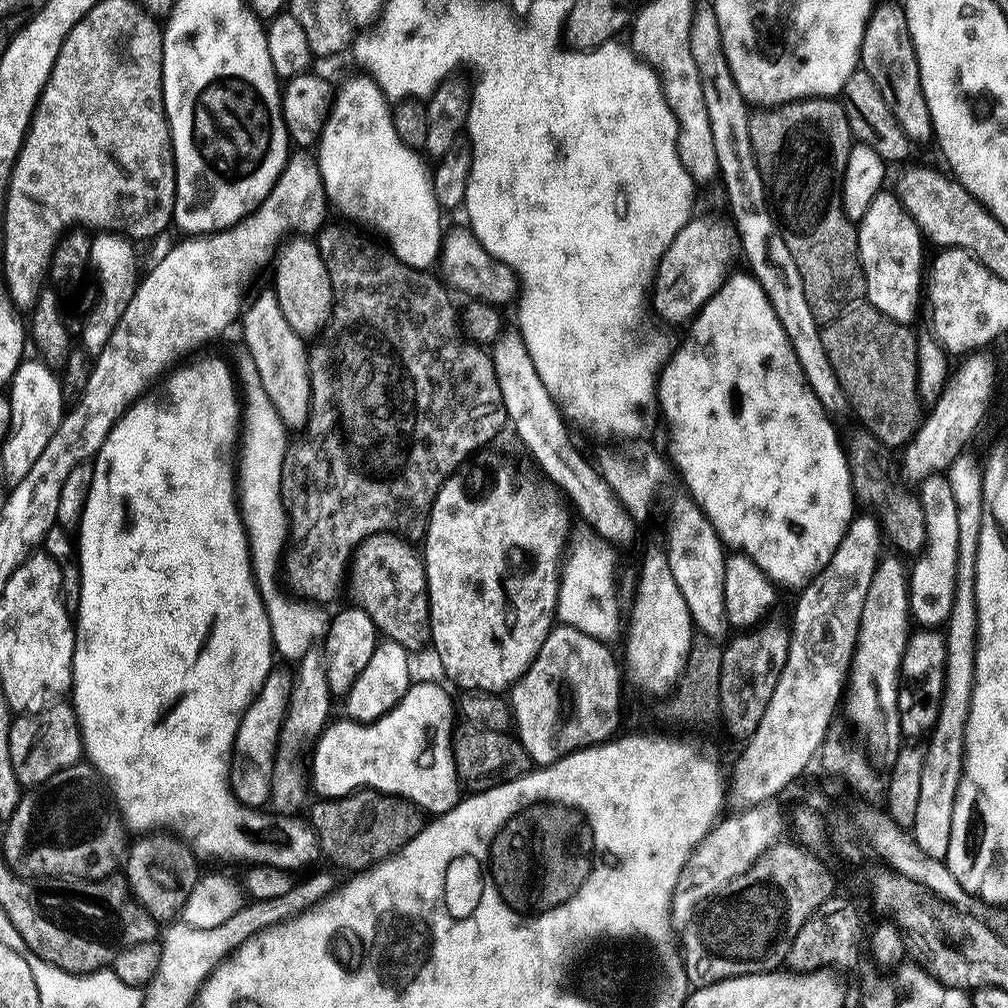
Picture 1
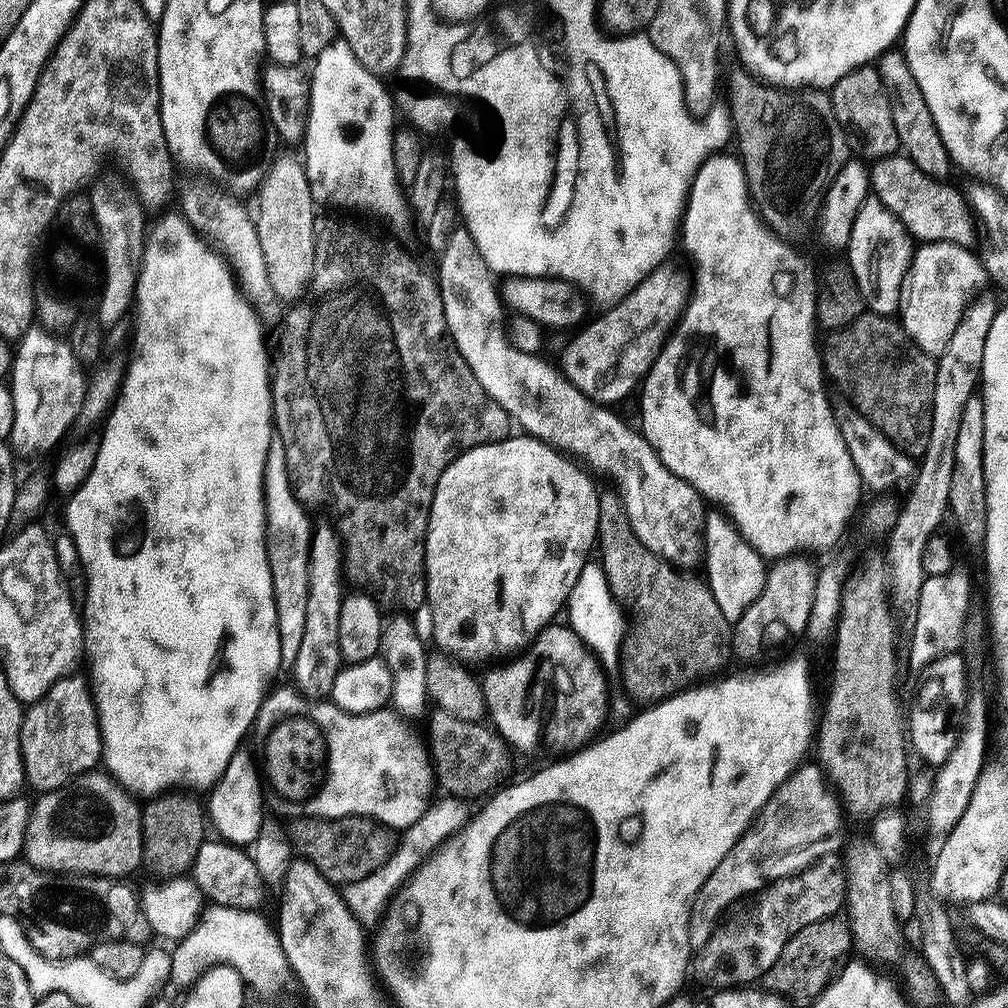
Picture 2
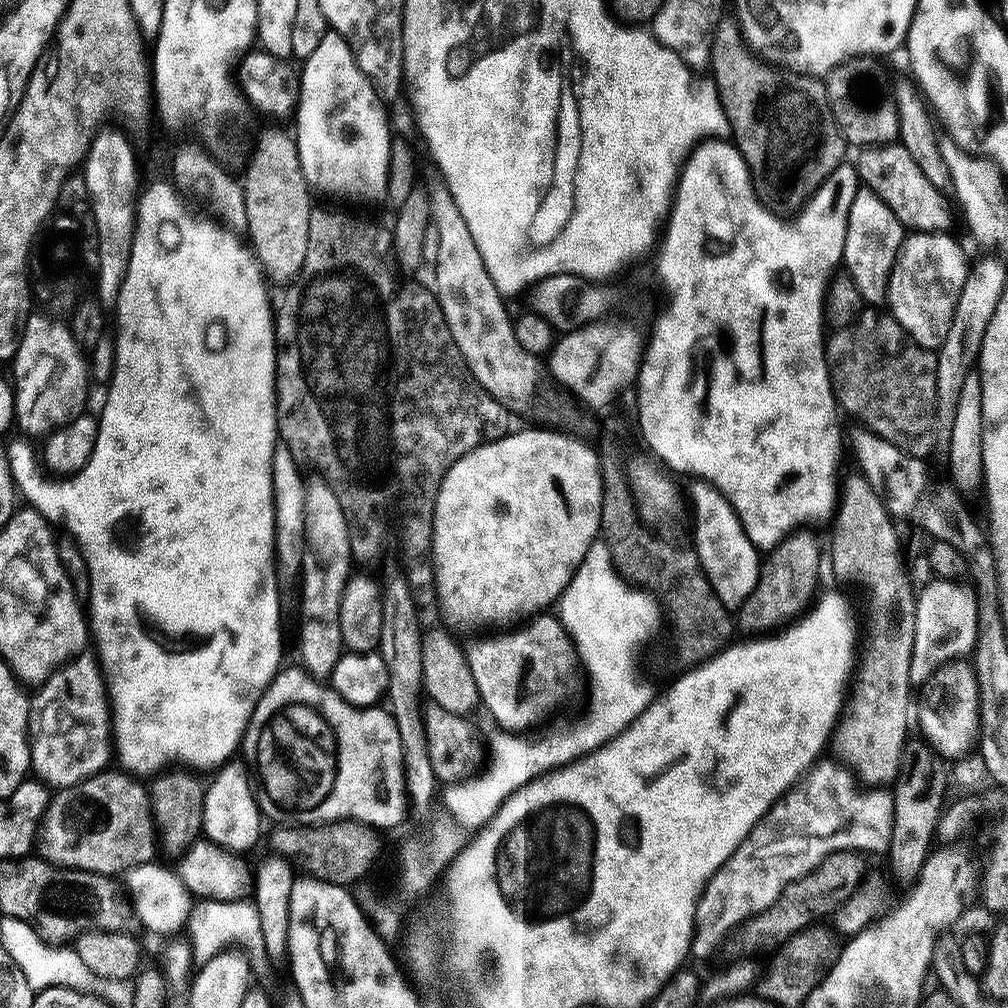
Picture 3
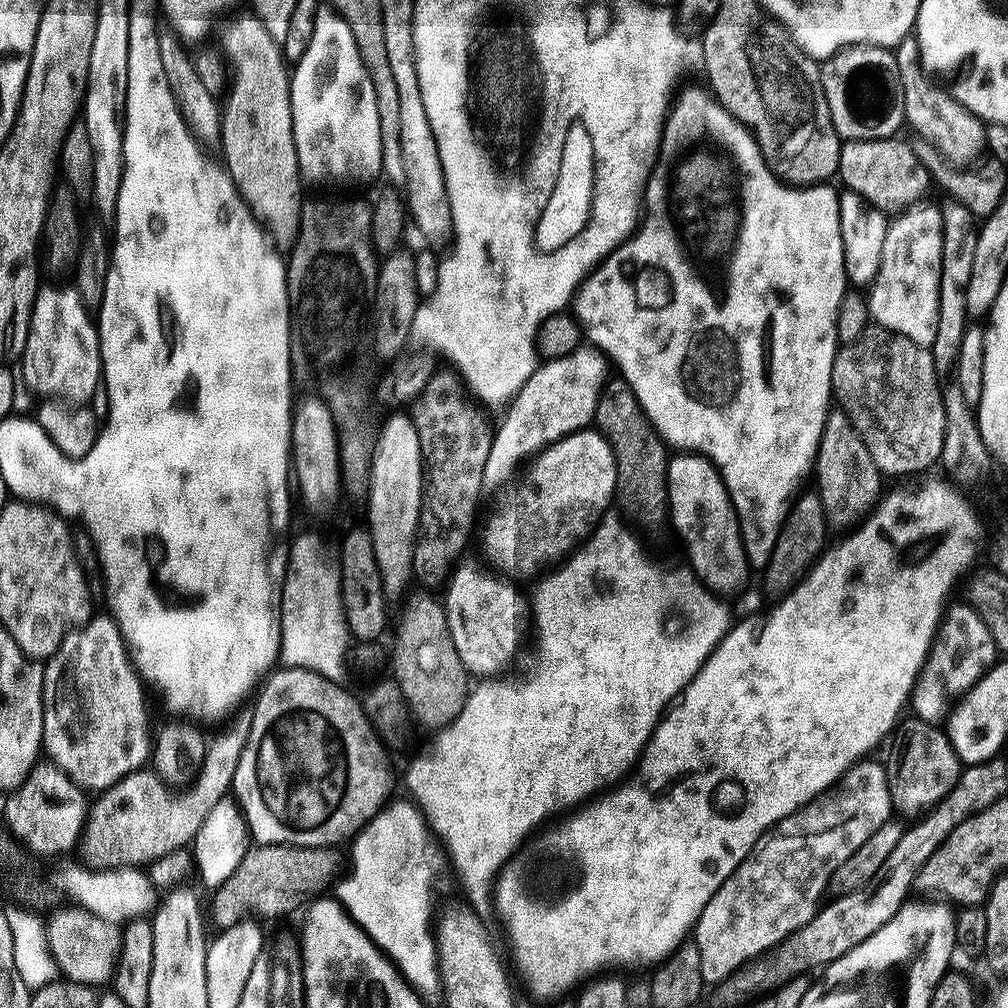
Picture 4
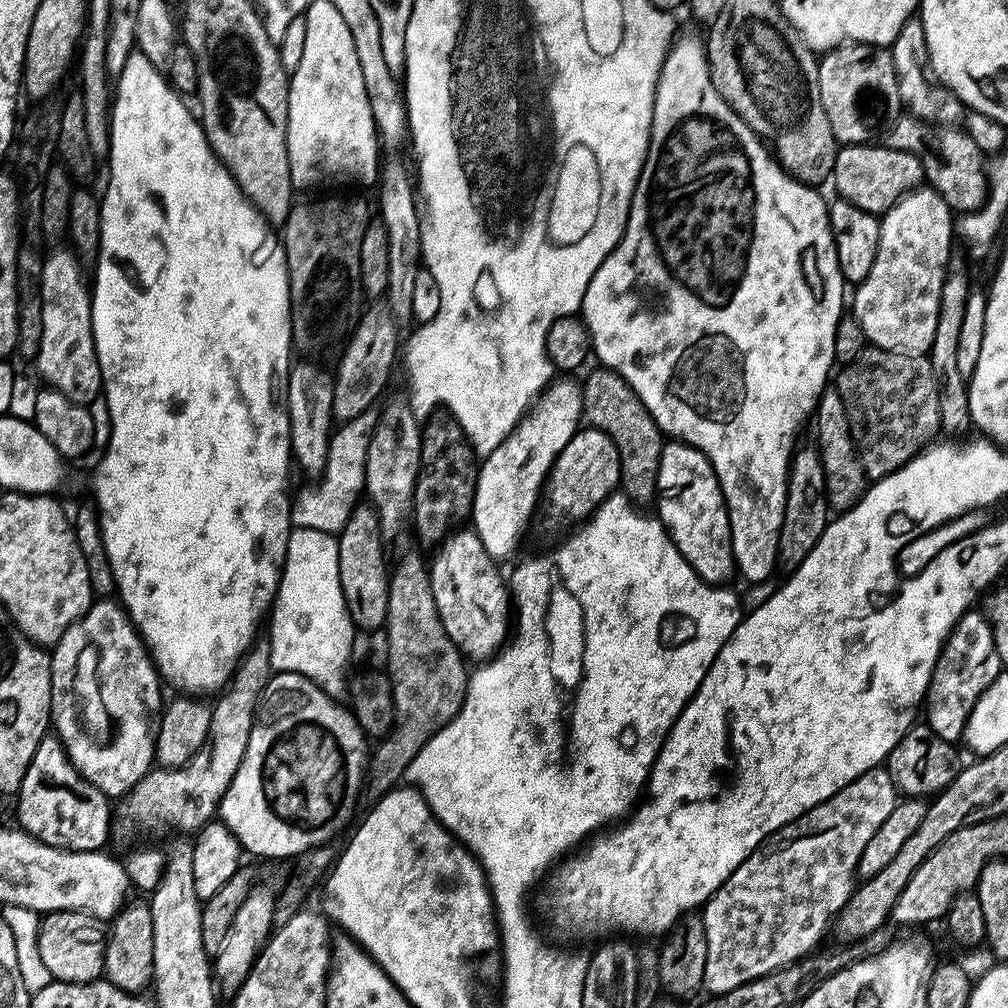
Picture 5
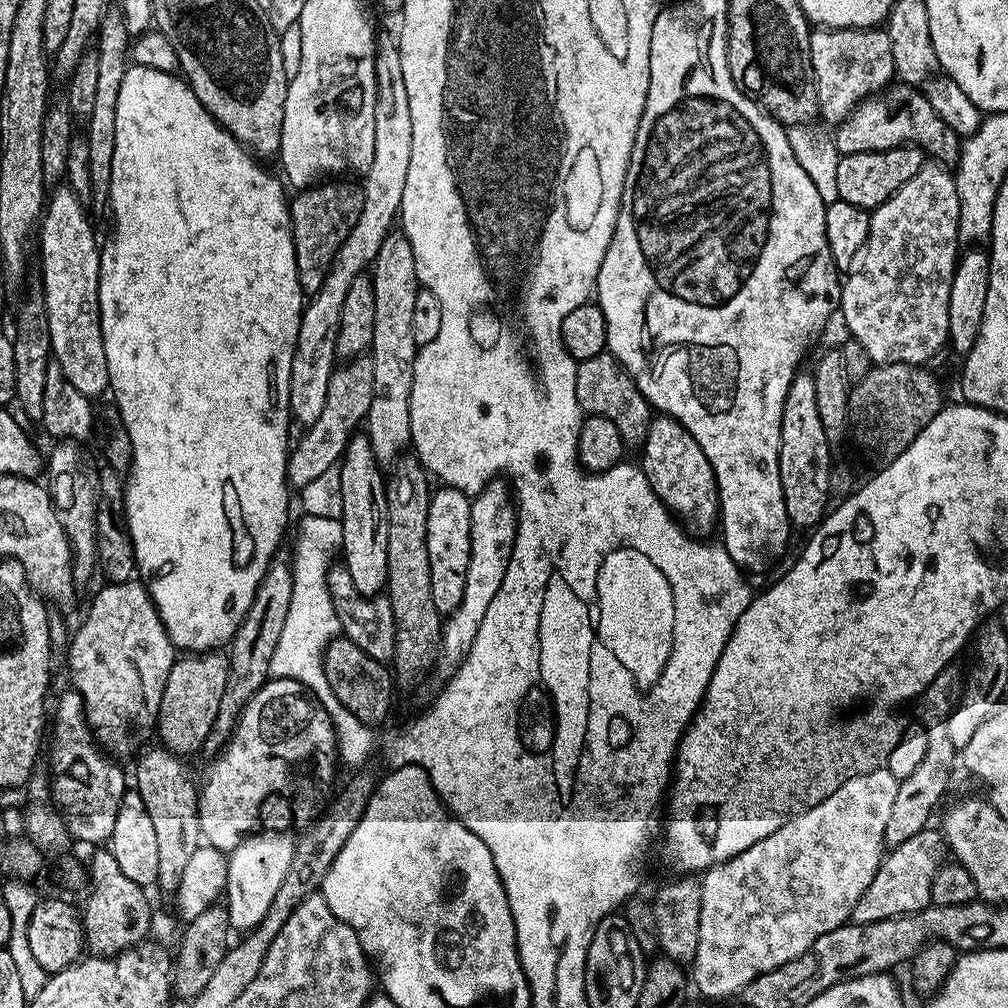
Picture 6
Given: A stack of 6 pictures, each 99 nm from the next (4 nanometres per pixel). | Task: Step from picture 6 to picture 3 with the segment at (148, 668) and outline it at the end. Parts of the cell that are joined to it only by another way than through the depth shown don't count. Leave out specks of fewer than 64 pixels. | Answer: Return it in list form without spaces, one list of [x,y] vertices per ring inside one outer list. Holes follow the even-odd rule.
[[[85,650],[81,652],[80,655],[72,657],[68,663],[63,664],[63,666],[59,668],[57,672],[49,678],[49,680],[46,680],[43,684],[39,685],[37,692],[40,693],[34,696],[34,699],[30,704],[30,711],[34,714],[34,728],[38,728],[38,726],[40,726],[38,742],[30,742],[32,746],[31,771],[34,773],[35,779],[47,784],[49,789],[52,790],[73,788],[75,784],[81,784],[84,780],[89,780],[92,776],[96,776],[100,772],[105,771],[105,769],[111,765],[108,763],[110,763],[111,760],[113,763],[114,760],[114,711],[113,706],[110,703],[109,685],[106,683],[106,676],[102,671],[101,661],[97,659],[95,655],[92,657],[90,652],[91,651]],[[38,706],[52,706],[52,712],[50,712],[48,716],[44,716],[44,718],[50,718],[50,720],[52,720],[52,734],[50,734],[48,730],[44,730],[44,726],[42,726],[42,718],[40,718],[40,722],[38,722]]]

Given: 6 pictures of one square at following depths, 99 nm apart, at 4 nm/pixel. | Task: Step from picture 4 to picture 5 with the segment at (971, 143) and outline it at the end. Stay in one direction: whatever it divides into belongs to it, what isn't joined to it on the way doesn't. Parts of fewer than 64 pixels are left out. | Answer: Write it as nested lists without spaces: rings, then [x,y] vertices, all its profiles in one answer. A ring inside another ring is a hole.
[[[912,17],[903,24],[894,43],[890,46],[895,73],[898,74],[899,96],[901,105],[913,116],[929,123],[954,124],[964,114],[964,105],[953,92],[943,84],[934,81],[927,72],[928,47],[926,46],[925,28],[917,17]]]

